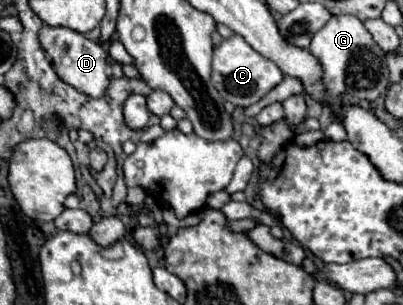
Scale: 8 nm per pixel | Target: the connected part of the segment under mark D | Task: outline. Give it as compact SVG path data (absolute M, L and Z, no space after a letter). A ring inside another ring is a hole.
M48 25L42 27L38 37L44 51L52 55L52 65L64 83L72 85L74 89L90 97L100 97L104 95L104 91L108 91L108 83L110 83L108 53L98 41L92 41L86 35L80 35L78 31L66 27L48 27Z

